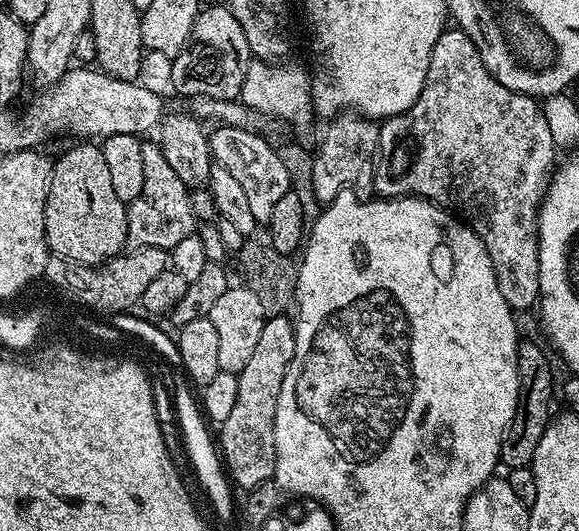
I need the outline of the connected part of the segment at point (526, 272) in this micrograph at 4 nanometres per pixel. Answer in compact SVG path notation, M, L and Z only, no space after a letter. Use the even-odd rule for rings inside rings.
M457 26L447 27L445 32L436 38L436 46L432 46L432 62L428 62L428 78L424 78L424 90L420 90L420 98L412 102L407 112L398 116L391 116L388 120L381 121L379 127L379 142L377 155L373 162L372 186L382 198L393 198L395 196L419 196L422 200L430 200L439 204L447 212L454 213L459 220L475 232L484 242L484 250L488 250L488 258L492 258L492 266L496 272L496 286L500 286L500 294L504 296L504 302L518 314L526 312L535 307L540 294L540 258L538 257L538 207L546 196L546 187L550 185L552 173L556 168L556 145L552 138L552 130L548 130L548 118L544 118L542 105L533 96L525 96L519 92L508 90L508 86L500 86L496 78L484 66L472 38Z

